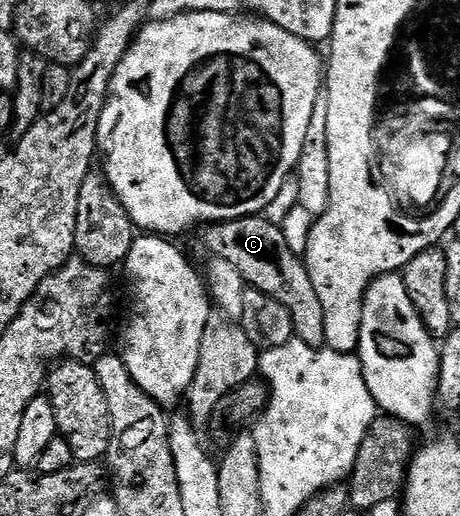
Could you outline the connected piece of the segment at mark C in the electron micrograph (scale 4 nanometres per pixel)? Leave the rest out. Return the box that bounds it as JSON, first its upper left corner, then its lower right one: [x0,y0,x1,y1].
[203,215,325,347]

